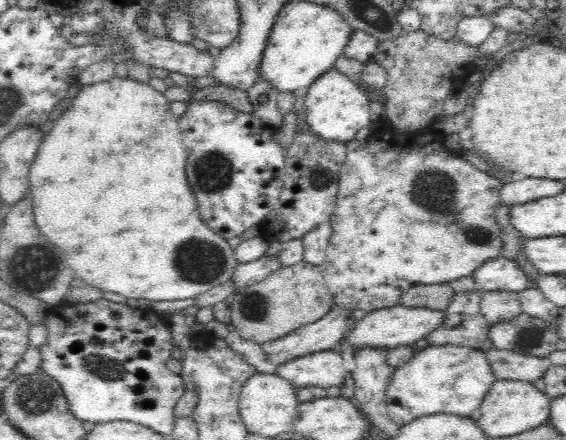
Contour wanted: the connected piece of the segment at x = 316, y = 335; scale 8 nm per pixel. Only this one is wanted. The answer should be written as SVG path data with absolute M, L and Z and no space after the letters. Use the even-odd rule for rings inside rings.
M333 306L333 308L322 317L320 321L316 321L304 327L300 327L285 337L264 343L261 346L262 352L266 355L267 361L270 364L278 367L286 362L296 361L300 357L308 357L314 353L322 353L324 351L332 350L332 348L339 343L344 337L347 337L347 332L355 325L352 320L350 310Z

